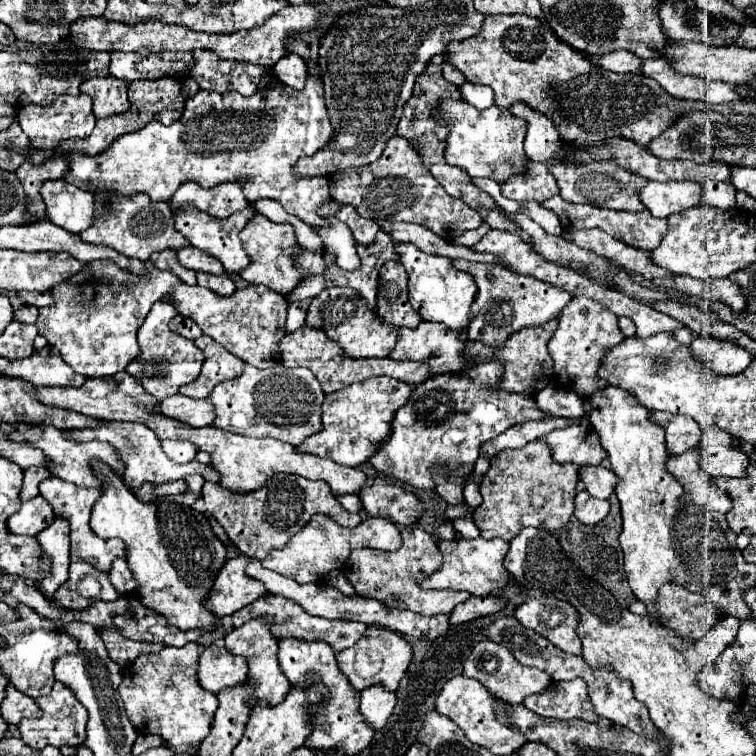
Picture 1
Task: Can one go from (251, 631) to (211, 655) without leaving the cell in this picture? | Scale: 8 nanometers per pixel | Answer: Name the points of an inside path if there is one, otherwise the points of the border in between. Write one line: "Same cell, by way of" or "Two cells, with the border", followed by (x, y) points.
Two cells, with the border (223, 639), (225, 649), (228, 650), (229, 653), (235, 654), (237, 655), (237, 657), (245, 658), (245, 663), (248, 665), (249, 668), (245, 684)

